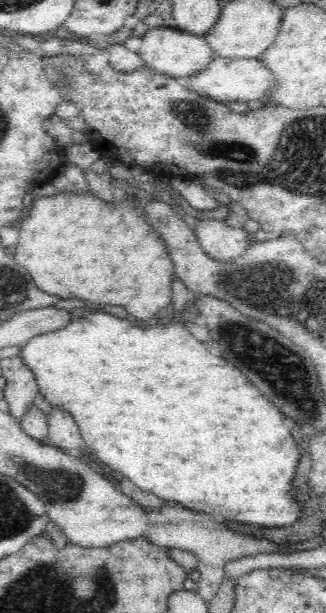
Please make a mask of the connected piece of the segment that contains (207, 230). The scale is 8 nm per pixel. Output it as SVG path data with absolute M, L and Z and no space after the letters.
M214 218L198 219L194 235L204 253L218 261L238 258L248 246L250 234L241 228L232 228Z

